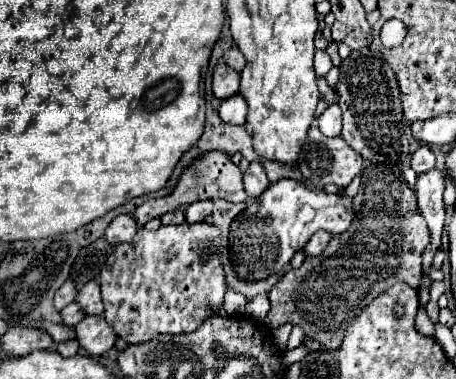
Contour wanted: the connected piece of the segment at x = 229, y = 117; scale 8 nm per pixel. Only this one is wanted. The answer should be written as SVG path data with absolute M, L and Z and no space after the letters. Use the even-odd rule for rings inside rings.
M241 94L231 96L227 100L221 102L219 108L219 116L227 122L227 124L245 124L247 122L247 102L241 98Z

